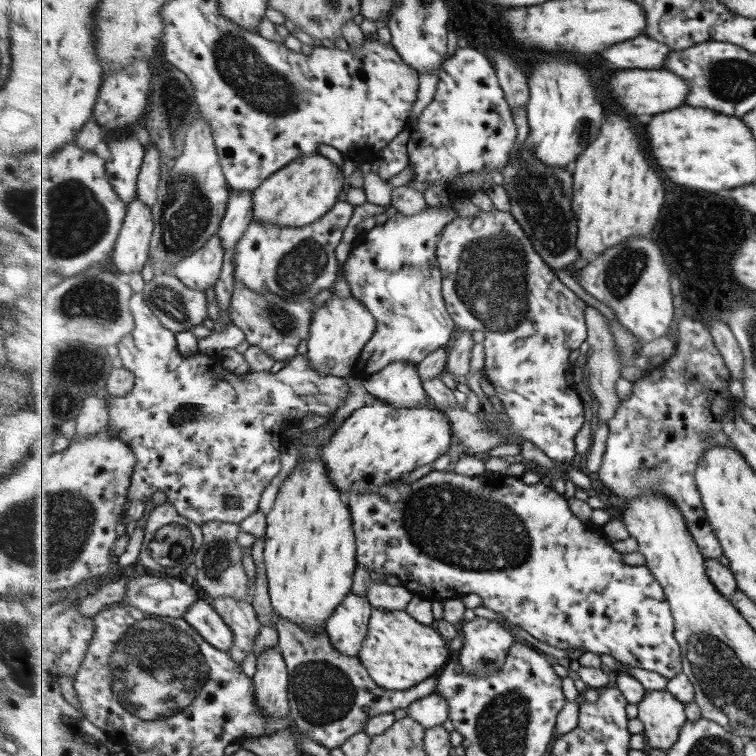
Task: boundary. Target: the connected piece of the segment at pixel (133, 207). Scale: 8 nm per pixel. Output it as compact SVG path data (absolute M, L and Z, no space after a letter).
M139 197L129 204L128 208L112 255L114 267L123 275L145 268L155 228L152 209Z

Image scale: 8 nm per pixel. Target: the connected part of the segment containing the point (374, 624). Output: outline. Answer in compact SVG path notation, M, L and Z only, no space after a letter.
M373 607L369 635L359 658L371 678L387 690L409 690L420 682L439 676L449 660L447 640L432 626L418 622L406 611L389 611Z

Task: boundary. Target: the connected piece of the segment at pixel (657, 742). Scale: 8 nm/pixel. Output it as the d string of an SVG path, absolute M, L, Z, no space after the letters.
M667 689L647 691L645 698L638 704L638 719L644 726L650 749L660 748L669 751L679 741L679 736L689 717L686 713L686 703L673 696Z

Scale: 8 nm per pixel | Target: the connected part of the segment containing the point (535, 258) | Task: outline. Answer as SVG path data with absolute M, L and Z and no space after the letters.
M480 210L478 216L472 220L467 218L465 224L467 226L461 226L463 232L453 232L451 223L447 224L438 242L446 307L458 330L480 330L485 333L487 347L483 372L493 383L497 397L506 410L507 416L497 414L497 417L503 418L509 433L518 433L555 462L570 463L577 456L575 438L585 424L585 406L573 378L571 352L581 348L581 344L588 340L588 306L559 280L511 211Z

